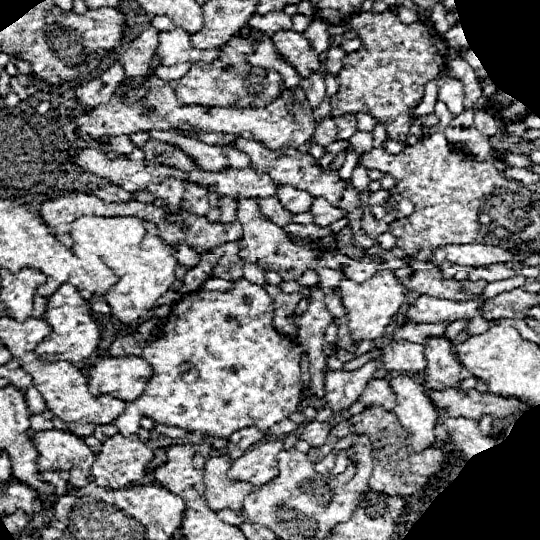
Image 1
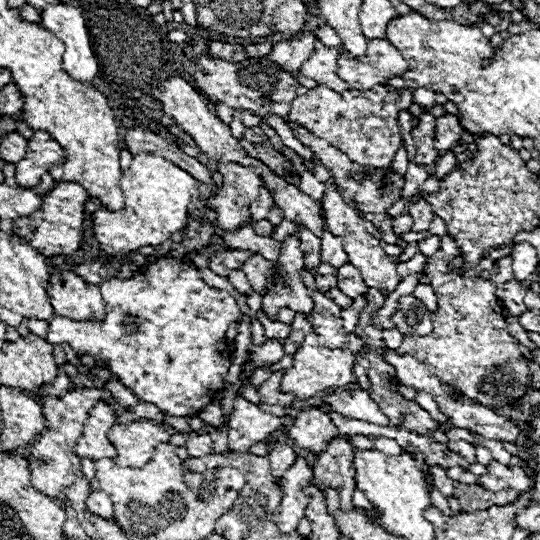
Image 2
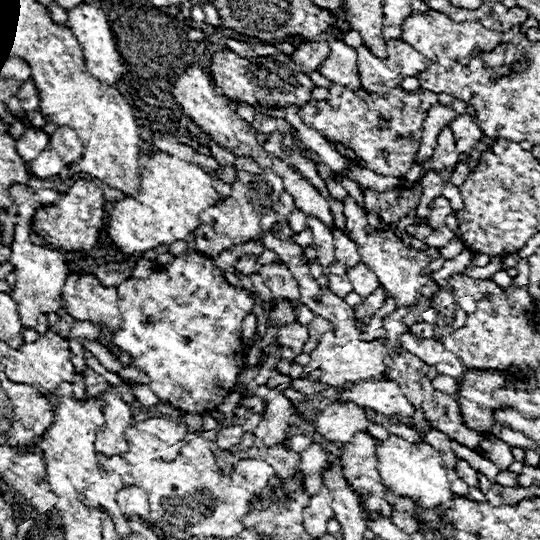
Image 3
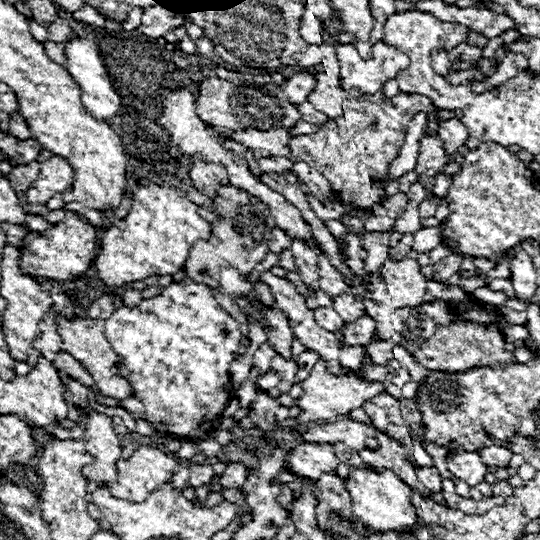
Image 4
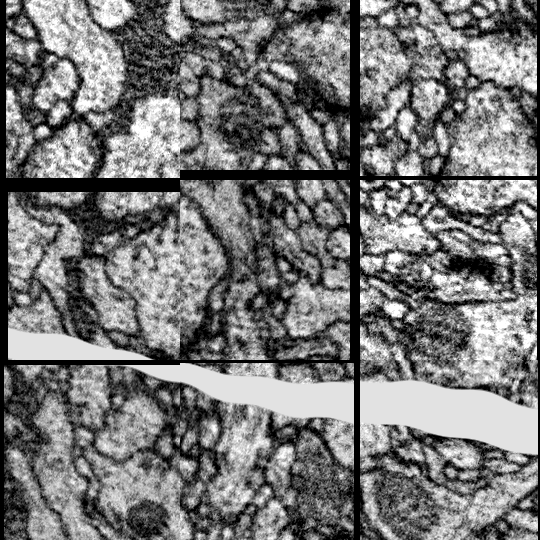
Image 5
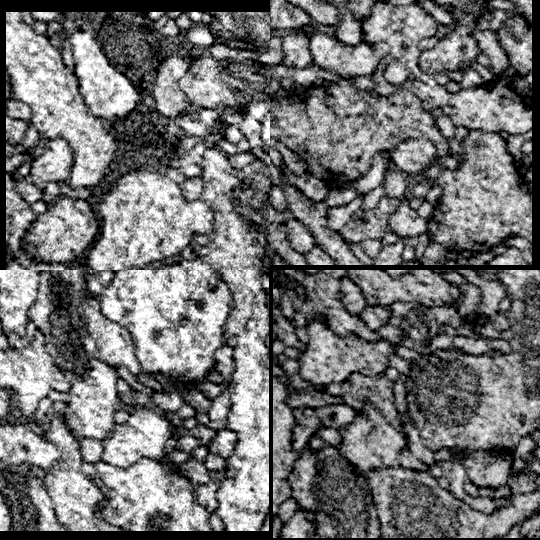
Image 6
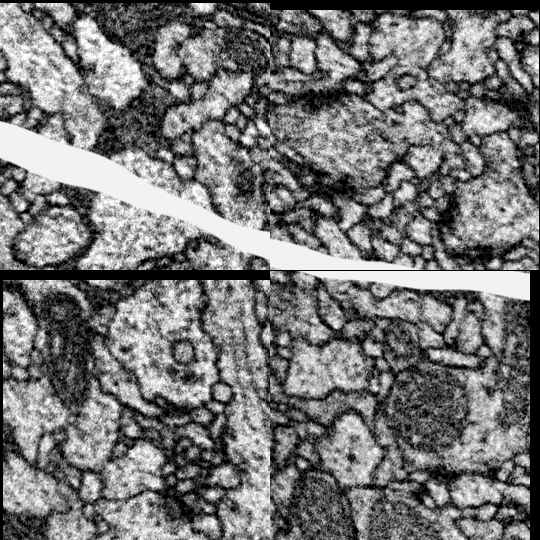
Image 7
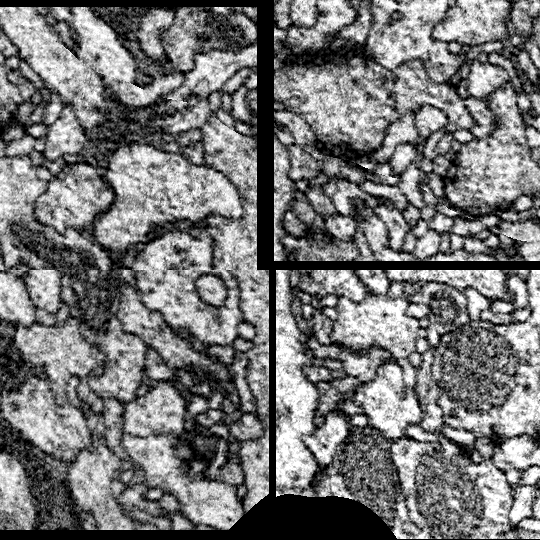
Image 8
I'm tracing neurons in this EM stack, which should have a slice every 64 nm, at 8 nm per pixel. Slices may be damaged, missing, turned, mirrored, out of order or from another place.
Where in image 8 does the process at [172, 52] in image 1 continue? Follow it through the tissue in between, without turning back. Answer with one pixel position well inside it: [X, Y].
[304, 12]

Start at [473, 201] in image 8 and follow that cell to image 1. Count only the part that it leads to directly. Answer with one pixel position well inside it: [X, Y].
[388, 78]

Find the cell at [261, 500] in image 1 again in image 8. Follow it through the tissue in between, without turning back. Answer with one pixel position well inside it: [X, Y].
[177, 469]

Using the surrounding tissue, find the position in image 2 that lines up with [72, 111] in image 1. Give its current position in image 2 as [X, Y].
[202, 56]

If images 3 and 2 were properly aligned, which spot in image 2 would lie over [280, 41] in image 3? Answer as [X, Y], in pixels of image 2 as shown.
[260, 41]

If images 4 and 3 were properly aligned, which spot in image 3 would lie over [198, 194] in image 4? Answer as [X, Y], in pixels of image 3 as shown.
[208, 164]

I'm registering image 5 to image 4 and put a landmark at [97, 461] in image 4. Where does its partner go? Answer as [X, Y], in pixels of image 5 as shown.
[86, 410]

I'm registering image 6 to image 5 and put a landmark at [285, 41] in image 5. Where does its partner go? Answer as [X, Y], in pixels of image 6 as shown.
[276, 114]

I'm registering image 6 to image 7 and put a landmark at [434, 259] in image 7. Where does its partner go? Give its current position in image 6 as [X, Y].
[423, 256]

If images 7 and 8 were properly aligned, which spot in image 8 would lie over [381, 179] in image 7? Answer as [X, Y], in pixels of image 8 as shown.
[383, 138]

